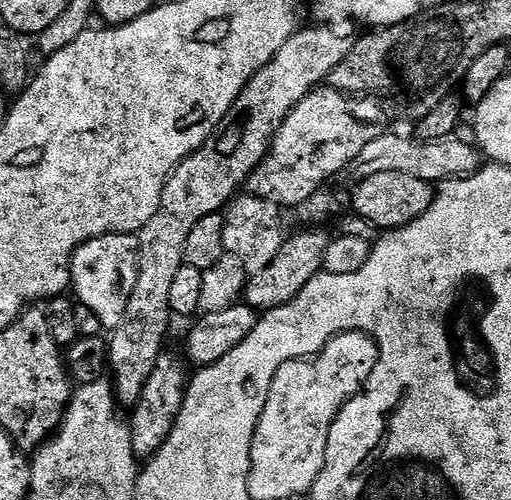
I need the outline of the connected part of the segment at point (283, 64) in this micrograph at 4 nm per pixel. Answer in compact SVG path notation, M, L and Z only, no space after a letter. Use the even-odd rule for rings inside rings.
M315 26L319 28L300 27L277 50L277 54L241 90L241 94L233 102L229 114L220 122L214 134L202 146L187 156L171 171L165 190L161 194L161 206L153 218L138 232L139 238L139 273L137 286L133 286L133 294L129 298L129 306L125 306L125 318L121 318L121 326L117 326L109 336L109 379L115 389L115 399L124 409L134 409L136 402L145 390L145 382L149 382L149 374L153 374L153 366L157 366L157 358L165 351L163 343L167 340L167 331L171 328L173 313L169 306L169 290L177 270L181 270L185 242L193 226L201 222L201 218L222 213L236 199L239 187L250 181L251 175L259 169L260 162L266 158L283 119L295 109L311 91L320 87L330 77L331 71L353 50L355 40L345 33L338 32L335 26Z

